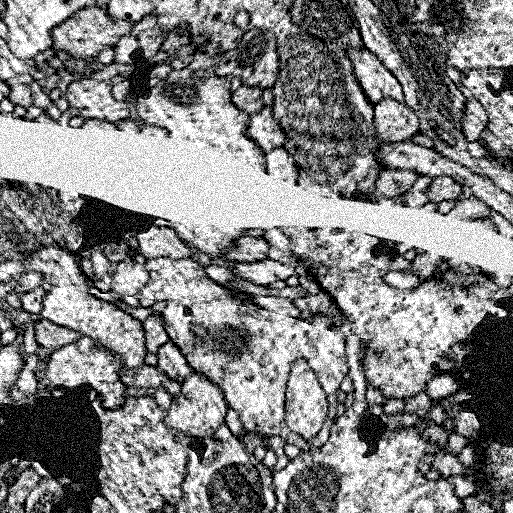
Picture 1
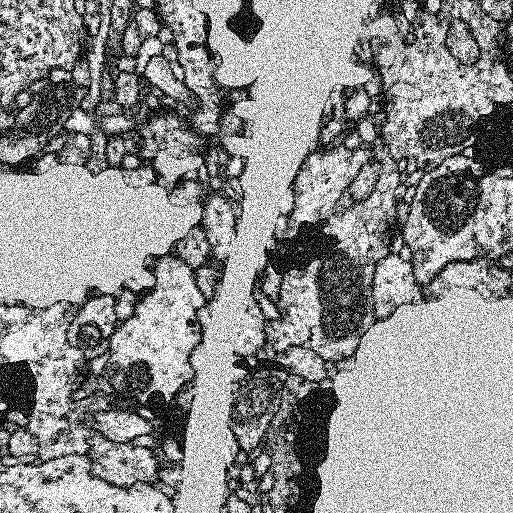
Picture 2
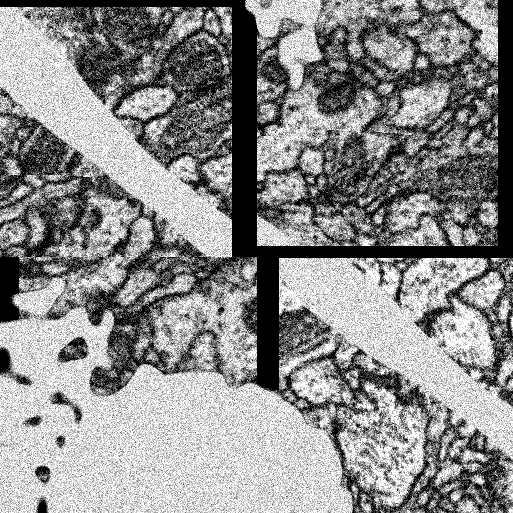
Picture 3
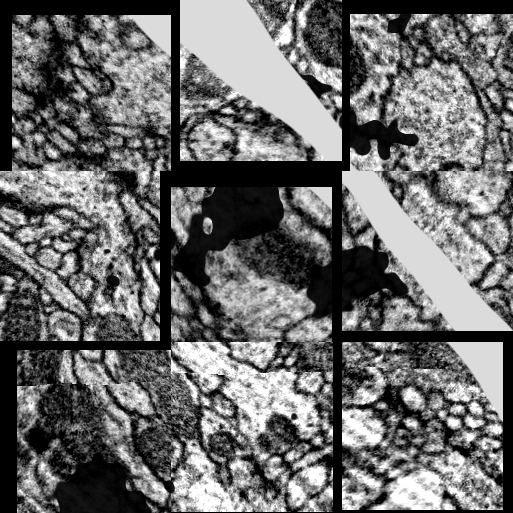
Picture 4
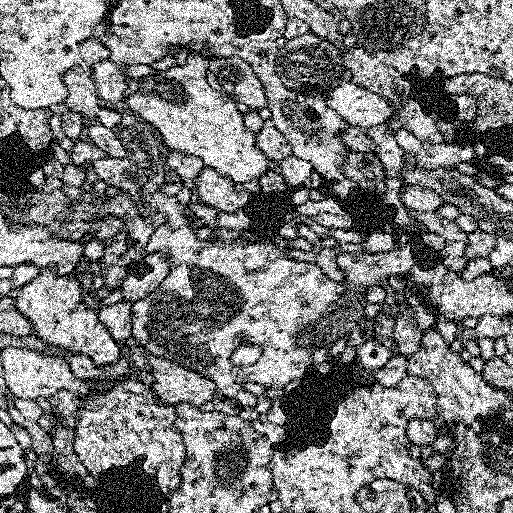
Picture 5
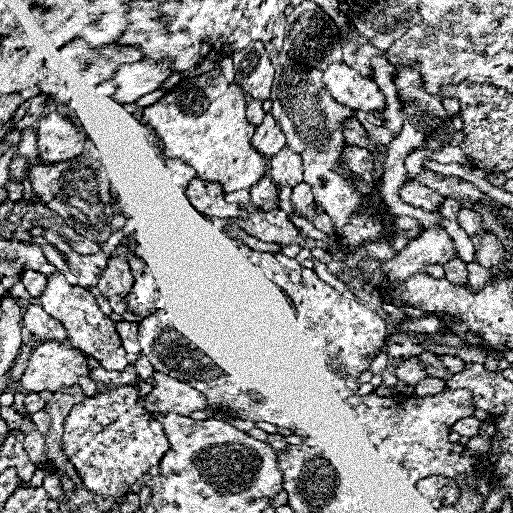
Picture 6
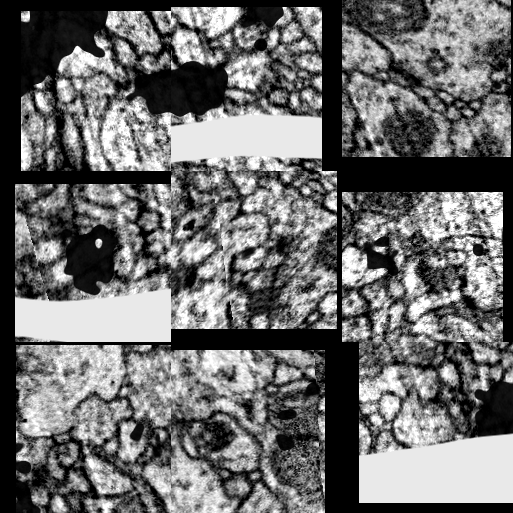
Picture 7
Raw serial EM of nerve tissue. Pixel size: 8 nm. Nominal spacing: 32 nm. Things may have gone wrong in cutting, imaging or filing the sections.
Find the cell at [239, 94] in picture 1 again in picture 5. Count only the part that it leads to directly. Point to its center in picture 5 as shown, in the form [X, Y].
[253, 122]

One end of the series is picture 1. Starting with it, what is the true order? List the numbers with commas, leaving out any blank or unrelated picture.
1, 4, 3, 2, 6, 7, 5

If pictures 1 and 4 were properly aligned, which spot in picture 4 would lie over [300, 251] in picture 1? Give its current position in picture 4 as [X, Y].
[139, 281]

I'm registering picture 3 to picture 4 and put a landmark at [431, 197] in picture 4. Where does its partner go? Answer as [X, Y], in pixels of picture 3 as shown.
[423, 309]

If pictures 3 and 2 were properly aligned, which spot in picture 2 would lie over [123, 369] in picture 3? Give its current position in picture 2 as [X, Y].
[366, 104]

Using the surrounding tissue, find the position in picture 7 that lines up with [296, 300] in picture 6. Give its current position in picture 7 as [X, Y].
[426, 1]

